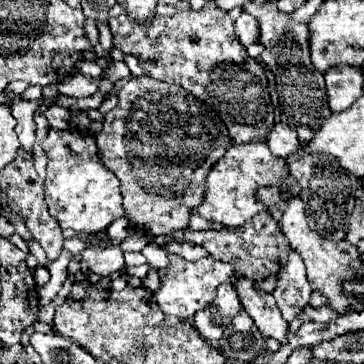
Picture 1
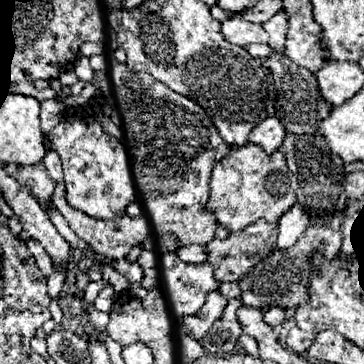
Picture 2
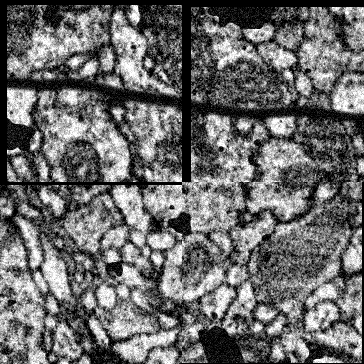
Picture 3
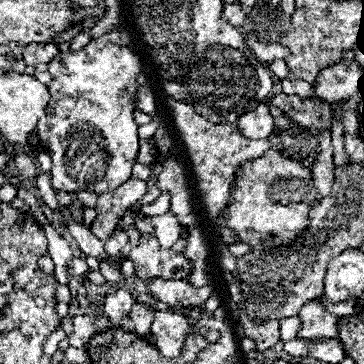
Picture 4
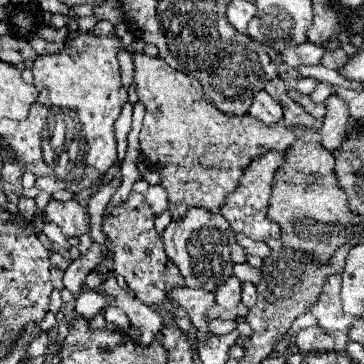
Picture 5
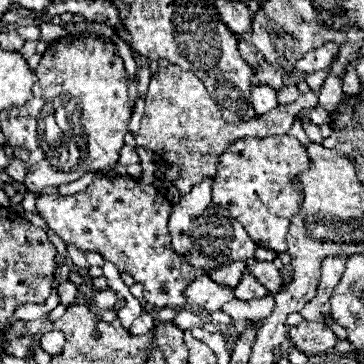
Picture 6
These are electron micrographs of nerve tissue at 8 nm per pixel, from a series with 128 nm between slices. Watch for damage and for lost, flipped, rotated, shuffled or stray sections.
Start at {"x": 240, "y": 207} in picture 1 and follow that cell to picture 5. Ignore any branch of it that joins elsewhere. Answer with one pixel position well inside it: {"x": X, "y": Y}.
{"x": 306, "y": 202}

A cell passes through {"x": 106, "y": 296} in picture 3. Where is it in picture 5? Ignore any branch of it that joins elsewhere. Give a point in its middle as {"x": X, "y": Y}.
{"x": 112, "y": 314}

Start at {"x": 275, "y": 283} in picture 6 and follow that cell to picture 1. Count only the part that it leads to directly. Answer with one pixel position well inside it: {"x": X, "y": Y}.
{"x": 185, "y": 249}

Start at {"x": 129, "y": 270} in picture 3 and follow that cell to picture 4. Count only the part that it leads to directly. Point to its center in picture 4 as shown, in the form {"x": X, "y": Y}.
{"x": 177, "y": 294}

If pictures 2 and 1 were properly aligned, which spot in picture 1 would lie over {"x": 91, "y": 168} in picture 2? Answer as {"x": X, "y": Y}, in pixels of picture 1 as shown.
{"x": 75, "y": 170}

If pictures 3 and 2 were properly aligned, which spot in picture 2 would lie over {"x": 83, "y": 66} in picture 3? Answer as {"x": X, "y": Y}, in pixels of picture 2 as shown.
{"x": 93, "y": 46}

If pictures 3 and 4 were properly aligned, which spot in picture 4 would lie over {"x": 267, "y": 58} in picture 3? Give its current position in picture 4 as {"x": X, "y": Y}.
{"x": 245, "y": 42}

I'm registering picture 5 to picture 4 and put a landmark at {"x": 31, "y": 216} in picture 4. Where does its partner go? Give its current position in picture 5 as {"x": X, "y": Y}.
{"x": 20, "y": 221}

